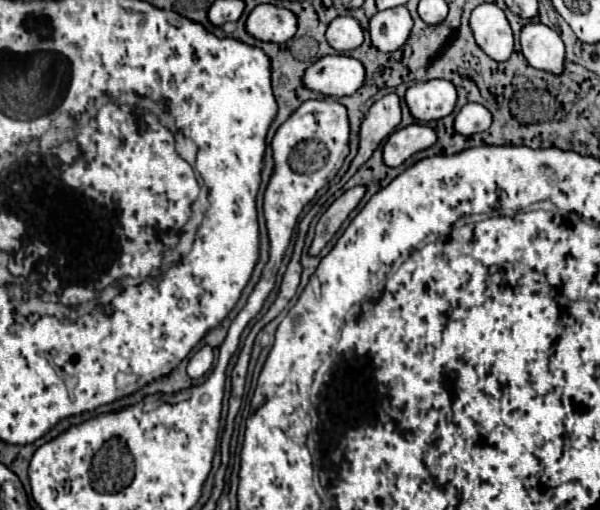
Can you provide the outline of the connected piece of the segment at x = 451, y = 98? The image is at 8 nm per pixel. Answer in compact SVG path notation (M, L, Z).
M431 79L409 87L405 93L405 101L415 119L435 121L453 113L457 105L457 93L451 81Z

